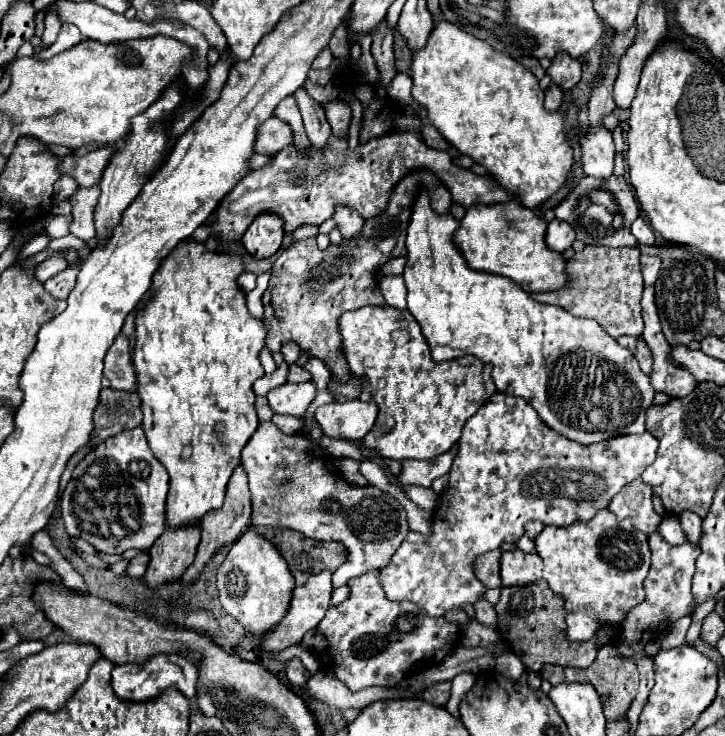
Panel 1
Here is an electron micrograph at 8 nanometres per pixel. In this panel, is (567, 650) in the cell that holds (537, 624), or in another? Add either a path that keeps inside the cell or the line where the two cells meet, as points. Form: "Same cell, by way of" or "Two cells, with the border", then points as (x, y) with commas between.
Same cell, by way of (555, 635)

